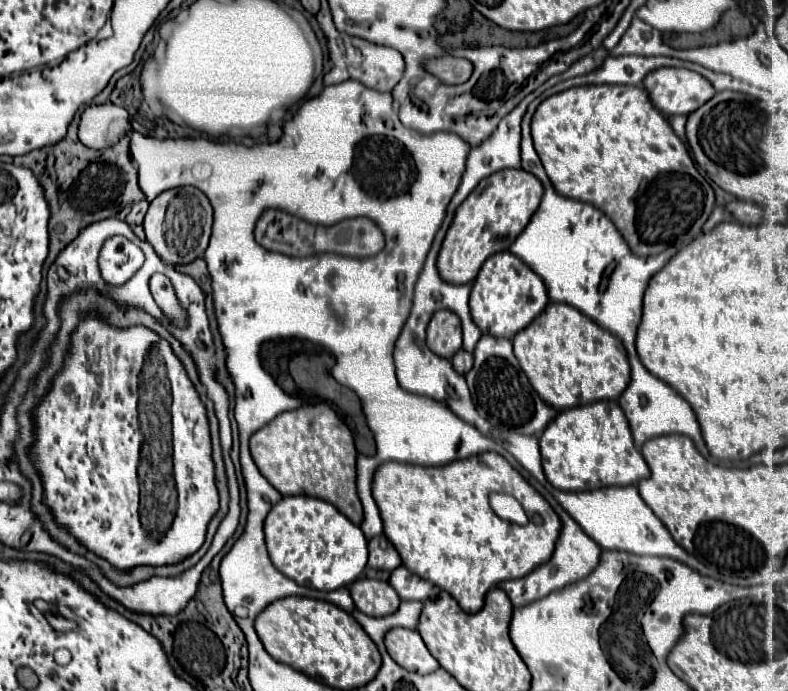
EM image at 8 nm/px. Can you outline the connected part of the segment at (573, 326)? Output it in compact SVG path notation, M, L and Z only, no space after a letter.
M548 303L544 313L514 335L512 343L514 355L532 387L556 409L618 399L628 387L630 363L622 341L572 305Z

